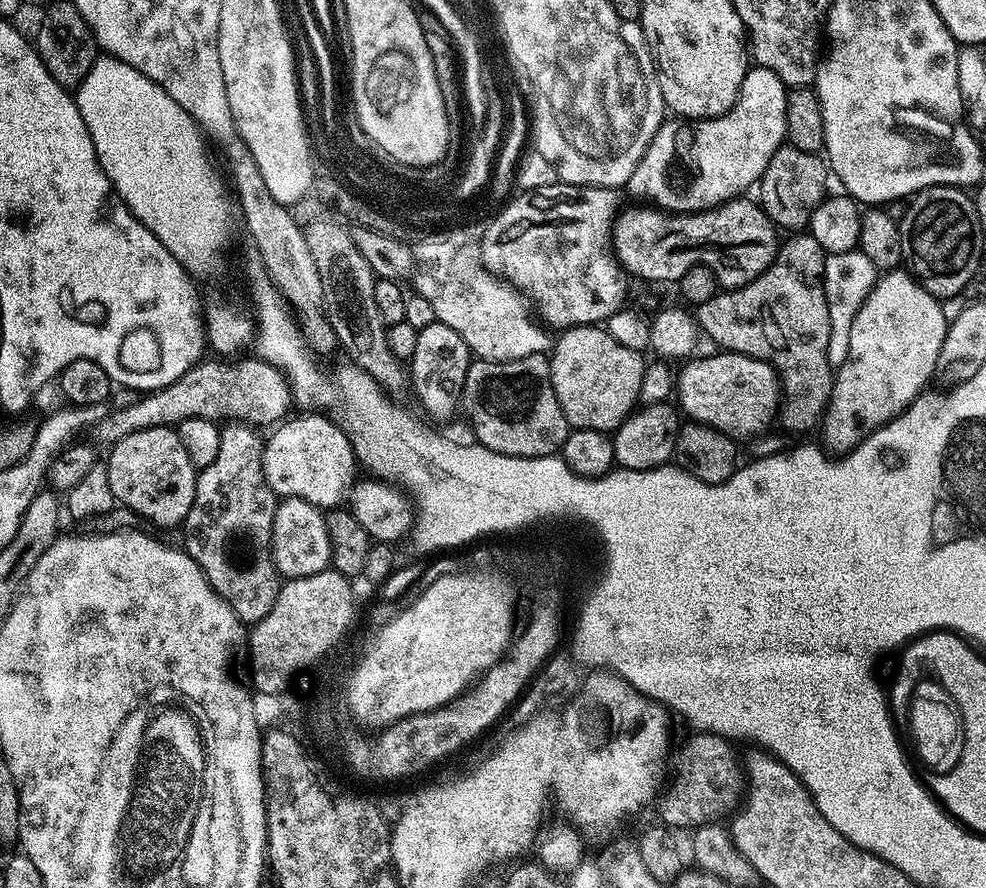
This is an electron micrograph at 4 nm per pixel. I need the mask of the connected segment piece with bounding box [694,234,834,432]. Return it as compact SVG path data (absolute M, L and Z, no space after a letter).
M792 234L789 240L785 239L780 245L780 250L777 252L774 262L767 270L763 272L758 278L754 278L754 282L750 282L744 288L737 288L735 290L721 291L714 298L710 298L710 302L699 305L695 309L694 315L697 324L700 326L700 331L705 337L708 336L721 349L729 352L741 352L744 356L753 356L755 360L766 362L776 371L777 376L780 377L780 386L782 389L782 399L780 402L780 410L778 413L779 423L784 423L786 427L792 432L808 432L812 427L819 425L824 419L824 411L828 408L828 399L832 393L832 381L834 379L834 364L828 361L828 347L832 344L832 336L834 336L834 329L830 326L830 310L826 302L826 294L824 293L824 262L826 253L822 246L814 239L811 234Z

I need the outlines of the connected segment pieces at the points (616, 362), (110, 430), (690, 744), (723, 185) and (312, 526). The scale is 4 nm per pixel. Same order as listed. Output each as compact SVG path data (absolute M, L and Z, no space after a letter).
M580 324L576 328L563 329L559 336L560 338L557 342L555 339L550 348L550 378L554 386L554 394L558 394L562 414L566 414L569 425L573 429L585 428L609 434L615 433L641 403L640 391L646 367L646 360L643 360L645 357L614 342L614 338L610 338L608 329L604 326Z
M205 358L199 364L195 364L182 378L170 382L170 386L157 388L154 392L141 395L141 400L133 404L124 404L121 408L113 407L94 425L94 432L105 446L117 444L126 434L138 434L138 430L150 430L151 428L171 428L186 422L190 418L206 418L217 422L243 422L249 426L276 426L289 415L288 407L293 407L292 390L288 387L288 380L283 372L265 360L251 358L252 360L211 360Z
M696 732L692 736L681 748L677 760L675 757L674 780L671 779L660 800L660 814L669 829L695 830L725 821L737 811L746 788L744 768L736 758L731 741L708 733Z
M759 66L749 67L746 78L740 87L740 97L736 104L724 116L710 120L689 122L683 118L668 118L660 125L654 138L648 144L643 158L638 162L634 174L628 180L626 192L632 196L641 196L641 201L655 206L669 214L691 214L717 208L728 200L745 195L748 187L755 185L764 175L770 158L785 143L786 98L789 89L780 81L774 70Z
M283 497L277 503L272 527L272 560L281 577L289 580L329 571L332 563L330 534L326 534L325 513L302 498Z

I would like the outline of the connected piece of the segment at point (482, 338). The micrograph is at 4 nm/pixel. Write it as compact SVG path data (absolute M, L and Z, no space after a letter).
M467 234L455 244L434 240L429 248L429 257L415 265L411 280L416 287L413 288L415 295L430 302L437 321L457 332L473 357L510 362L535 352L549 351L549 333L530 315L525 297L484 267L479 243L471 235Z

